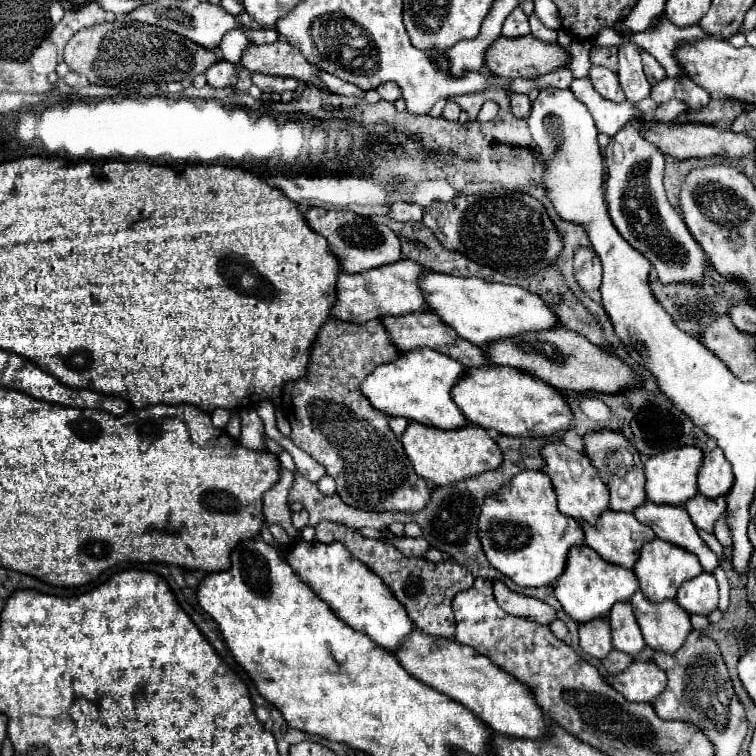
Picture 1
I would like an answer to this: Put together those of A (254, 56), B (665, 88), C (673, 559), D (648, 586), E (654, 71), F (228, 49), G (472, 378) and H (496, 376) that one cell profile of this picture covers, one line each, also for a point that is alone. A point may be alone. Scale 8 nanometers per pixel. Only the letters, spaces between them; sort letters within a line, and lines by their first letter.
A
B
C D
E
F
G H

